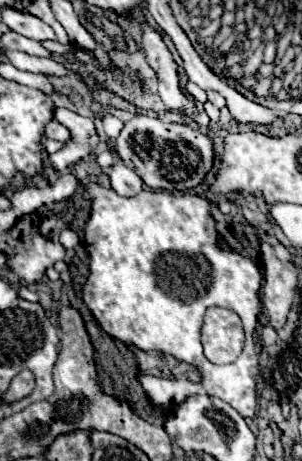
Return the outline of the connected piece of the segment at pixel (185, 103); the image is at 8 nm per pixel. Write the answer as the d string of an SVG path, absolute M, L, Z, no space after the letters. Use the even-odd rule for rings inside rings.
M142 19L142 51L148 61L148 65L156 71L158 77L158 93L168 109L176 109L184 113L190 121L198 125L208 126L210 119L206 113L200 113L192 101L190 95L184 93L180 87L180 75L178 75L178 63L174 61L174 55L162 41L162 35Z

